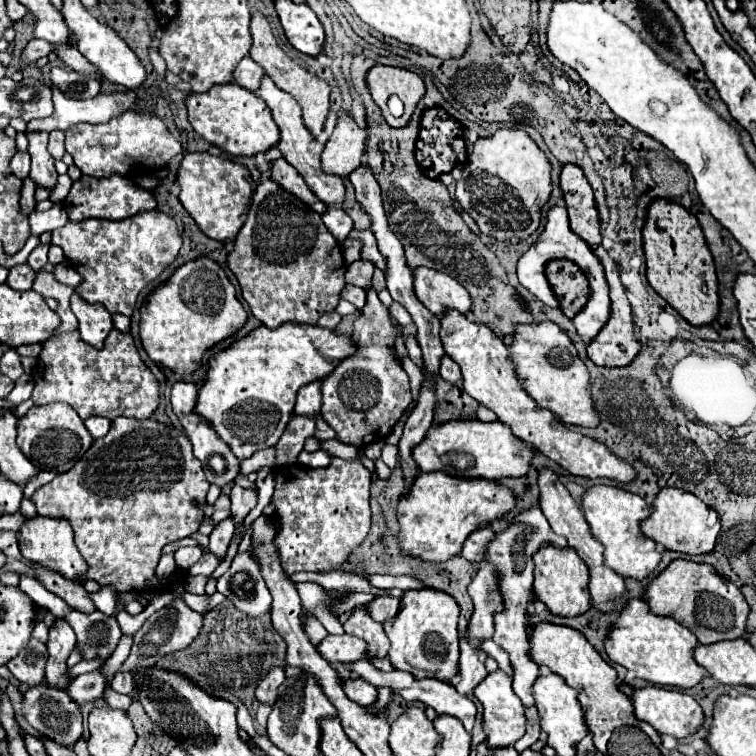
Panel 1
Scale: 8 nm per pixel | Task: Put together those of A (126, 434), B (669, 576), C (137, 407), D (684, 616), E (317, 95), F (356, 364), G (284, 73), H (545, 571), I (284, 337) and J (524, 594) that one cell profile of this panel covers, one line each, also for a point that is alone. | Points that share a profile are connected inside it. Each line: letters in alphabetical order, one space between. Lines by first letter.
A
B D
C
E G
F
H
I
J

